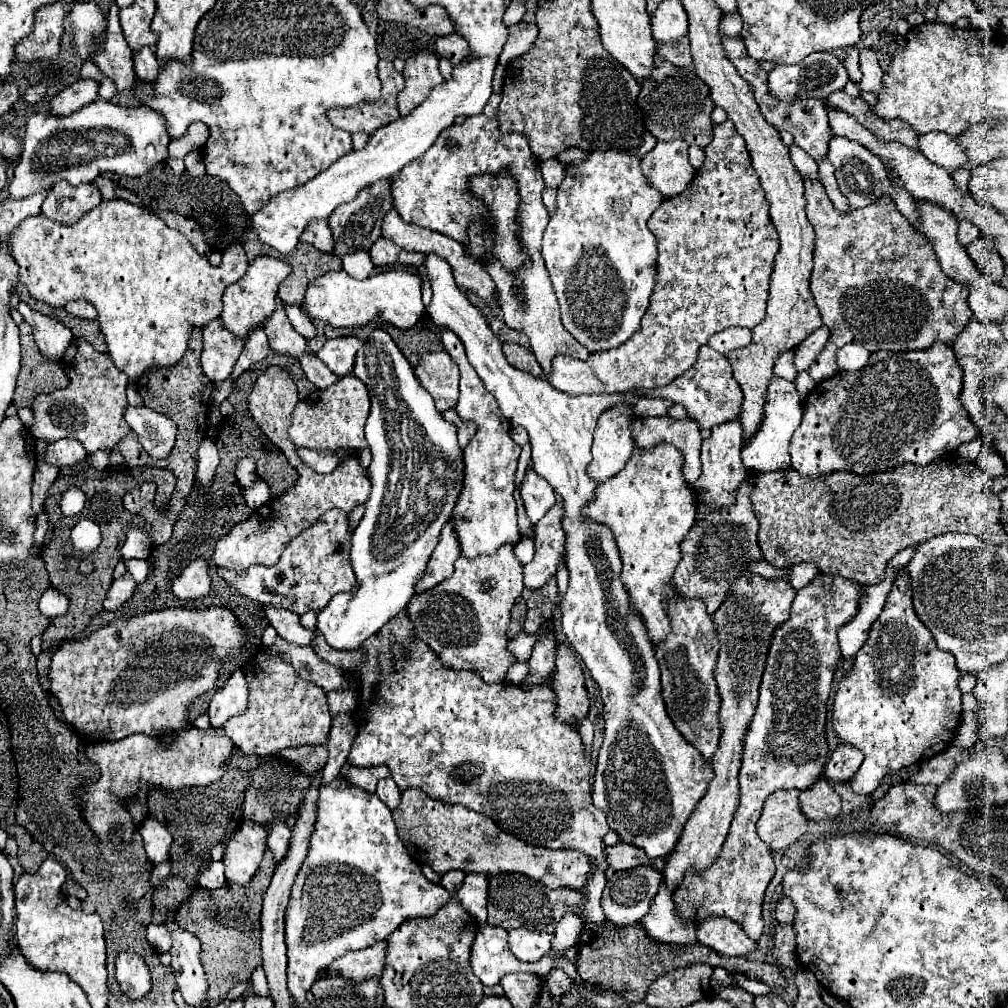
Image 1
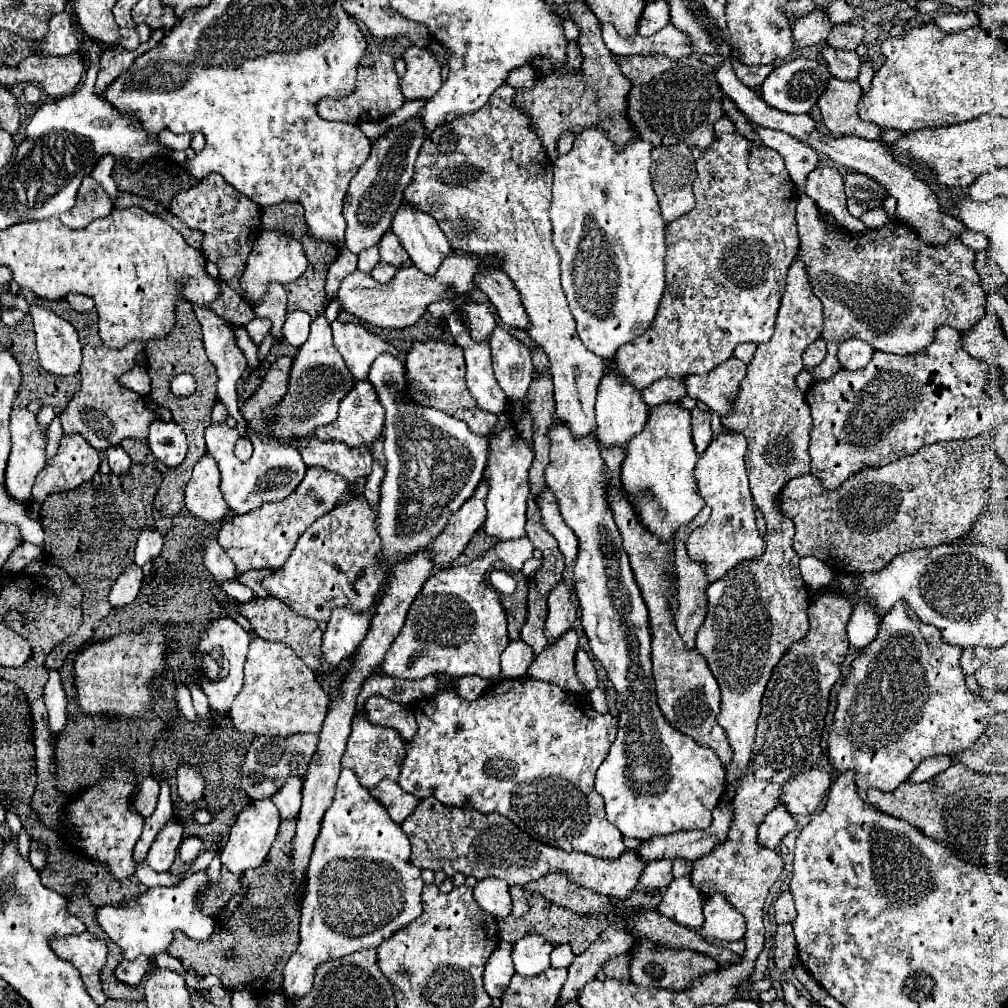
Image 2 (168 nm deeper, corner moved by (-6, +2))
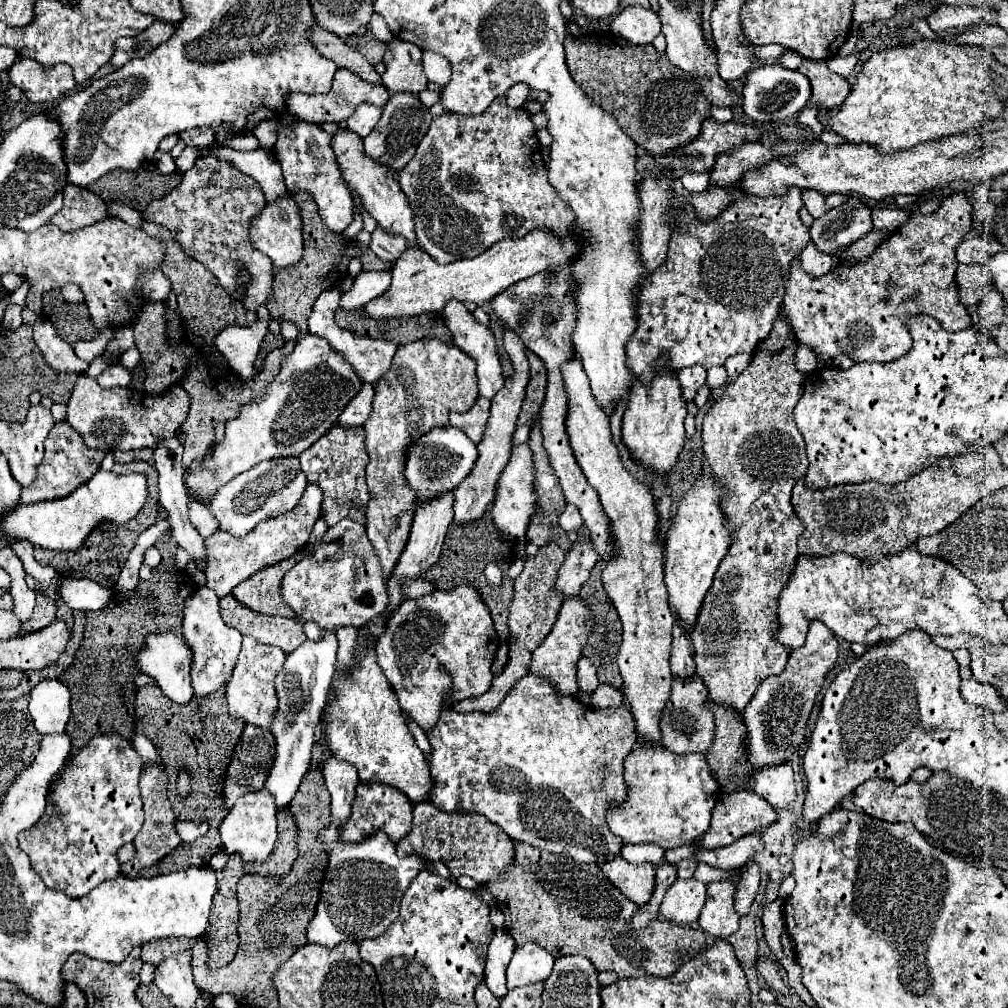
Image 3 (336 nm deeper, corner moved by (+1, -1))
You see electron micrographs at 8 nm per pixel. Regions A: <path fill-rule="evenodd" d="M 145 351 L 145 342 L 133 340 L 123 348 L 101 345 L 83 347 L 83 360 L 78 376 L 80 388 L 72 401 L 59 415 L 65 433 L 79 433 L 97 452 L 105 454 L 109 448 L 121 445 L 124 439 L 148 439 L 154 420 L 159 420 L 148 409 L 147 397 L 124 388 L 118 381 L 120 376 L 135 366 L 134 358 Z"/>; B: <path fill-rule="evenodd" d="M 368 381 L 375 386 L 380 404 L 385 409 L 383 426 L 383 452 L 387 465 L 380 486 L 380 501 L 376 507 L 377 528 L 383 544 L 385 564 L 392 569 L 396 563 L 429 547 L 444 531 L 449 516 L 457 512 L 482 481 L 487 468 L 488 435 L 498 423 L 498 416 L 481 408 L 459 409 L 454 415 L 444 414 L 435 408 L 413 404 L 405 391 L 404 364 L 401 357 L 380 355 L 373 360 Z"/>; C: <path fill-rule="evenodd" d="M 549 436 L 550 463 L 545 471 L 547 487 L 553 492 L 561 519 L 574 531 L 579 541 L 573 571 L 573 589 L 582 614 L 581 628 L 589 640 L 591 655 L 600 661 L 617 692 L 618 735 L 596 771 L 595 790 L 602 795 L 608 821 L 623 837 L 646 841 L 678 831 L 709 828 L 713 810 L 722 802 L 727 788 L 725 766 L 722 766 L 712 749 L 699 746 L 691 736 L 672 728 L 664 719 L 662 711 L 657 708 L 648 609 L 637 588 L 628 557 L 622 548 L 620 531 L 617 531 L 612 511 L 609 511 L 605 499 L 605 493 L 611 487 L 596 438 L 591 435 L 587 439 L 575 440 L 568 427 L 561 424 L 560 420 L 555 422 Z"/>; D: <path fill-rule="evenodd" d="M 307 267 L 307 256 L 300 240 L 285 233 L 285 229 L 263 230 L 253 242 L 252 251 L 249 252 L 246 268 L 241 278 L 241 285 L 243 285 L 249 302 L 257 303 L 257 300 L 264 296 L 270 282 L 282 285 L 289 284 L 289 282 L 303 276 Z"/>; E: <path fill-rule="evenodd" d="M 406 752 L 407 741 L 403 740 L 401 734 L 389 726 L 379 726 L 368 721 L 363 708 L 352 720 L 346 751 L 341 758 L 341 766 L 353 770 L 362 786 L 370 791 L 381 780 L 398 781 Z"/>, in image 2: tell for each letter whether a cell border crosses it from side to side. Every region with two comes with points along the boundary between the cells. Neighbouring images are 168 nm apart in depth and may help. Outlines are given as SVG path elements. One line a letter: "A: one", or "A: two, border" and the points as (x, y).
A: one
B: two, border (453, 416), (461, 419), (476, 433), (486, 437)
C: one
D: one
E: one

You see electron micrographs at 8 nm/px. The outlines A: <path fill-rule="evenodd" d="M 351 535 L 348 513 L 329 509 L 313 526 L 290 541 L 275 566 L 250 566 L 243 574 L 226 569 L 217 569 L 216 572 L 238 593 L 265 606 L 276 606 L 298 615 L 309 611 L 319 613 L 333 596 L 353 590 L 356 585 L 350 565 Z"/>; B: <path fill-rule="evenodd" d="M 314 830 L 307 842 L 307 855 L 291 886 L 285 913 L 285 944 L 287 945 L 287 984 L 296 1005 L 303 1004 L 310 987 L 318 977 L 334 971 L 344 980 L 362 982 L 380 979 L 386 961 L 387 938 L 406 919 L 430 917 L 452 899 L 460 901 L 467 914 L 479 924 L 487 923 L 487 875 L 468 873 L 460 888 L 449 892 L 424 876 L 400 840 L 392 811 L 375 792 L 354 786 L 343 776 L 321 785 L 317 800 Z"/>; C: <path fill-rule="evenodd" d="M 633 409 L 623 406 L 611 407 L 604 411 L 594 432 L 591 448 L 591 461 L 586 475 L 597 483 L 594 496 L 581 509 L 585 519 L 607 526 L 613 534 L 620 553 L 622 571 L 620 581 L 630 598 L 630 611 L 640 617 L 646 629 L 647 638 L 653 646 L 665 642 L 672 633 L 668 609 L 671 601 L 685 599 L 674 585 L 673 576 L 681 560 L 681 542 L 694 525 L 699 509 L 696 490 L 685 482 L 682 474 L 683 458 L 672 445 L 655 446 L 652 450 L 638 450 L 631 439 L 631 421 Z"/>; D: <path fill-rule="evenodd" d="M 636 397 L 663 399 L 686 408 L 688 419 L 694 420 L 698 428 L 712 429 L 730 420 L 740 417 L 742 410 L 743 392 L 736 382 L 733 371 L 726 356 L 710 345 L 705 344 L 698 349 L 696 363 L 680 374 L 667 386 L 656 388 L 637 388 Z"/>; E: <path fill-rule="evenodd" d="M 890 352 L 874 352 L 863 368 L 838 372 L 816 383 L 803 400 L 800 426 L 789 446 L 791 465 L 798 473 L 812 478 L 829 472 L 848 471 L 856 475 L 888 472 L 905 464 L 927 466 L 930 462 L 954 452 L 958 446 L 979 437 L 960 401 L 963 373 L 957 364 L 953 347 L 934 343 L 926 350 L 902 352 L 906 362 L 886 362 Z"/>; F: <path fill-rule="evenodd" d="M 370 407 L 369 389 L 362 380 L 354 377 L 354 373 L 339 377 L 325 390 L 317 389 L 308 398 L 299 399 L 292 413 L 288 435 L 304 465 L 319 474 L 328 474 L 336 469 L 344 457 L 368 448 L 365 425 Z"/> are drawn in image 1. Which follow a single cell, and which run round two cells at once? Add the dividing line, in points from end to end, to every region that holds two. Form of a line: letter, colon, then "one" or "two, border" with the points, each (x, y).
A: one
B: two, border (386, 940), (380, 939), (361, 949), (350, 950), (339, 955), (319, 976)
C: two, border (634, 448), (625, 465), (608, 480), (597, 485)
D: one
E: one
F: two, border (297, 449), (307, 448), (317, 451), (335, 451), (341, 448), (351, 448), (356, 451)

